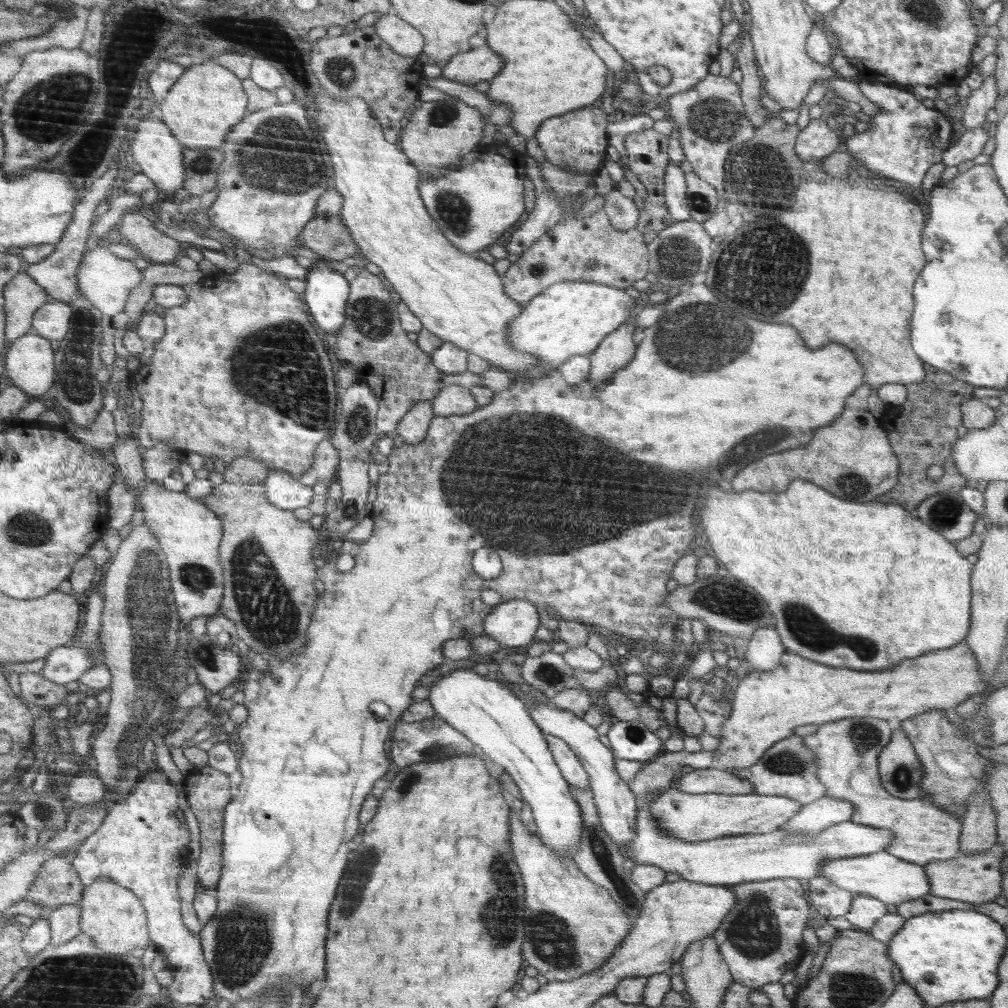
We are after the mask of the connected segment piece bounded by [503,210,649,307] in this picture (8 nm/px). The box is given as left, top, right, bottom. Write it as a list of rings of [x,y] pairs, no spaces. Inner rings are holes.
[[[602,210],[583,218],[576,218],[575,213],[558,221],[528,250],[513,258],[513,264],[504,274],[507,296],[523,307],[552,284],[592,281],[627,289],[648,274],[649,248],[644,244],[642,231],[638,232],[636,227],[627,231],[614,228]]]

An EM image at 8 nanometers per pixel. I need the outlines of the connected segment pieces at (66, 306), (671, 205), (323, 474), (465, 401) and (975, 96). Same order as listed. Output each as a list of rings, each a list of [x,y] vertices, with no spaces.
[[[54,299],[37,313],[34,331],[50,341],[63,342],[69,336],[73,317],[70,303]]]
[[[668,164],[665,171],[665,204],[674,222],[691,218],[686,202],[686,192],[685,172],[676,164]]]
[[[325,440],[316,450],[316,459],[309,471],[306,471],[300,480],[302,484],[311,487],[318,481],[330,484],[336,479],[339,452],[329,440]]]
[[[458,385],[445,387],[431,400],[431,404],[435,416],[463,416],[479,408],[471,391]]]
[[[995,76],[984,78],[984,84],[979,88],[972,89],[970,95],[966,98],[962,124],[967,129],[976,129],[983,127],[986,122],[986,114],[994,108],[997,102],[998,94],[995,85]]]

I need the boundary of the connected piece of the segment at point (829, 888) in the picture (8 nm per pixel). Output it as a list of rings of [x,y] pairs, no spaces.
[[[814,877],[805,880],[807,883],[806,897],[810,905],[825,917],[845,916],[853,902],[848,890],[839,888],[826,877]]]

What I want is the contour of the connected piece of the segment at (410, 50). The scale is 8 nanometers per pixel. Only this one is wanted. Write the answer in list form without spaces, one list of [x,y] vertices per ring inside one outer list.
[[[393,12],[382,15],[373,27],[378,36],[402,56],[417,58],[424,51],[425,37],[414,25]]]

